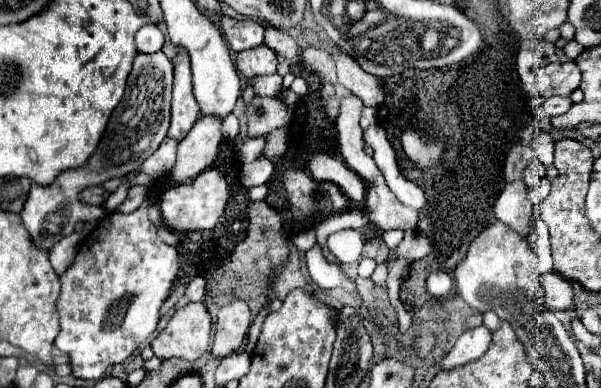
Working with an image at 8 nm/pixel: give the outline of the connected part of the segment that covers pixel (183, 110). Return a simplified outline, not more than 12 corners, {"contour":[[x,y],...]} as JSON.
{"contour":[[187,53],[173,61],[173,107],[167,137],[181,141],[197,123]]}

